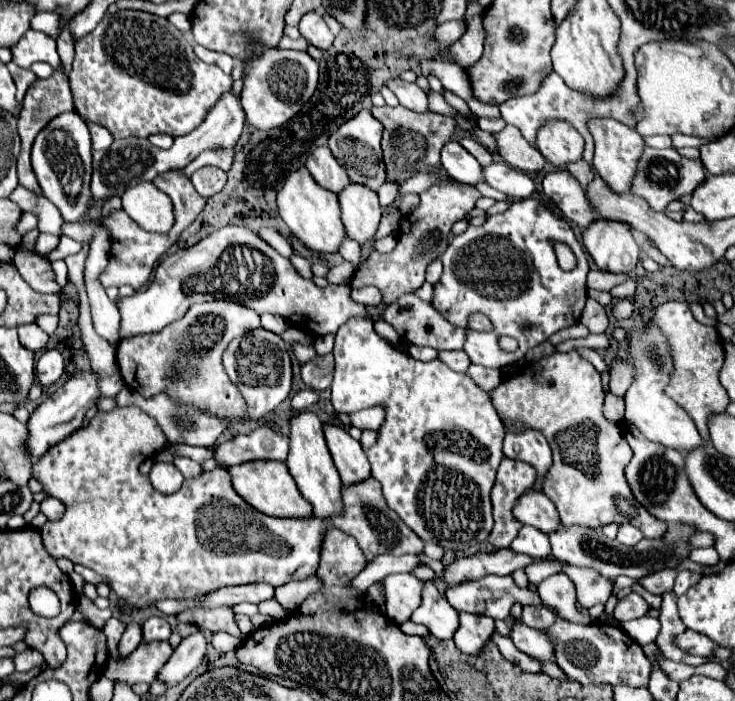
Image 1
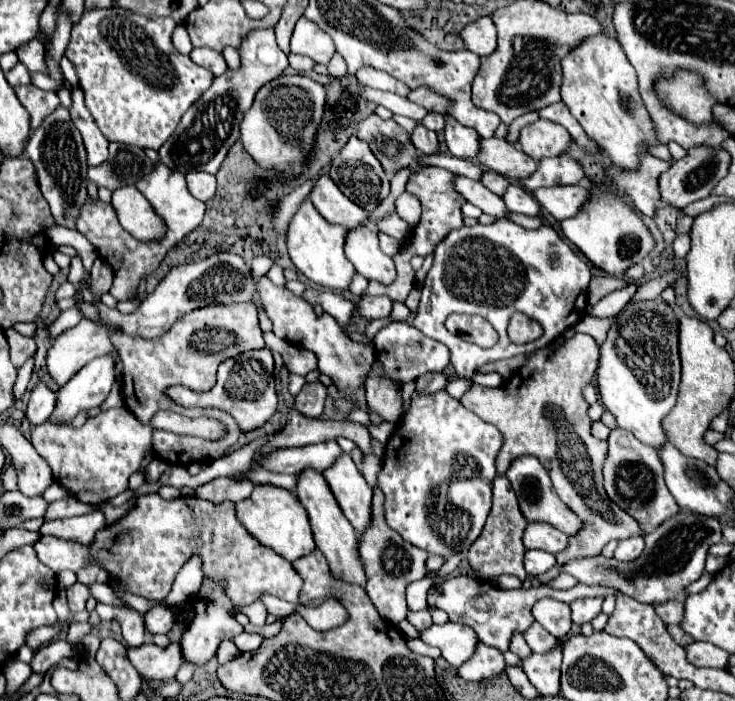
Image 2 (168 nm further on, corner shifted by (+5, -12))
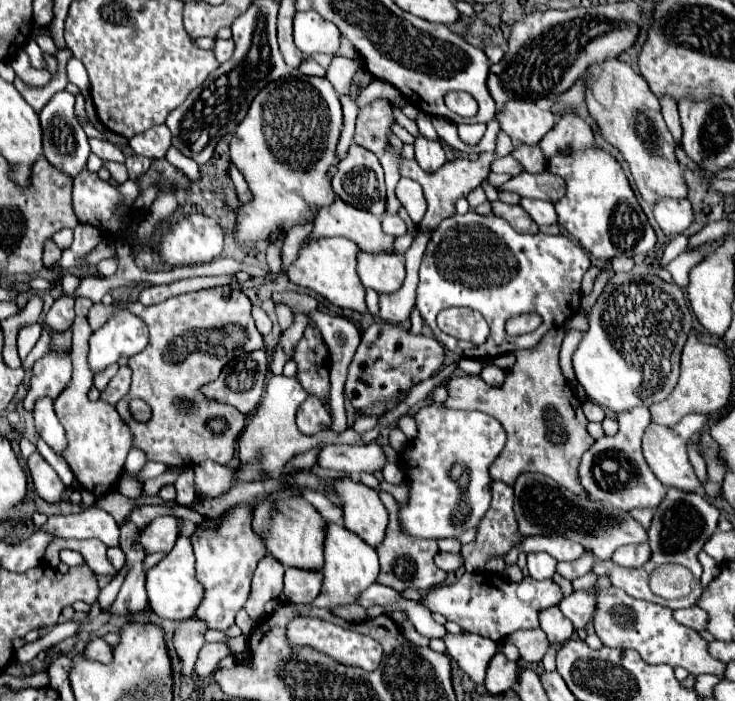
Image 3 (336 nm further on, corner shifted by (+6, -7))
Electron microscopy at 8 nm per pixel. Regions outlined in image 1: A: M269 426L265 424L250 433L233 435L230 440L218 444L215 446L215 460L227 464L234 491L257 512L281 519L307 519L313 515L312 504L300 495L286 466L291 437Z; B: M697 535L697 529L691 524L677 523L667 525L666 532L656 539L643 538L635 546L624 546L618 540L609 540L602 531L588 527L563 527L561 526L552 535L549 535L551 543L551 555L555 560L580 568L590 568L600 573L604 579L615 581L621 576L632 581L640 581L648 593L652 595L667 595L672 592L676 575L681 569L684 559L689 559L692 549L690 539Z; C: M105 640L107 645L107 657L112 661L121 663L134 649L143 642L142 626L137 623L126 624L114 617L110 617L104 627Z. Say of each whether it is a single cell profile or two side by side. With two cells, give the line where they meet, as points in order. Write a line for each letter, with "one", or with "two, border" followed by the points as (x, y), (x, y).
A: two, border (285, 463), (272, 459), (256, 459), (228, 466)
B: two, border (678, 569), (667, 568), (654, 571), (638, 580)
C: two, border (127, 625), (121, 633), (118, 643), (118, 649), (127, 656)

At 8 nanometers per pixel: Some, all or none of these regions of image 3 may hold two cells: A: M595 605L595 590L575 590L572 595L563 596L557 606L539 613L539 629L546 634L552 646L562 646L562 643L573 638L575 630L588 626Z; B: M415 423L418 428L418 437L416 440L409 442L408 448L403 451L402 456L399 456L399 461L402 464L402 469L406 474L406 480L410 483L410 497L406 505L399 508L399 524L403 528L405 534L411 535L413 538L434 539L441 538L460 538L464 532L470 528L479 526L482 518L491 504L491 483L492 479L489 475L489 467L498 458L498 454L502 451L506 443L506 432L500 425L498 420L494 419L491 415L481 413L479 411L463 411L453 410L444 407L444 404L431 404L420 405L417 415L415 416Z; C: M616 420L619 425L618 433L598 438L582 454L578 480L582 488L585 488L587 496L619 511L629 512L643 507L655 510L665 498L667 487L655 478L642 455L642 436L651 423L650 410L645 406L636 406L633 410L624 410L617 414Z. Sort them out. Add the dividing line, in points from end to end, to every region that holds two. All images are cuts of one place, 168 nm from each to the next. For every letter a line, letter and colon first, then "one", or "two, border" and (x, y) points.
A: two, border (557, 606), (566, 618), (575, 629)
B: one
C: one

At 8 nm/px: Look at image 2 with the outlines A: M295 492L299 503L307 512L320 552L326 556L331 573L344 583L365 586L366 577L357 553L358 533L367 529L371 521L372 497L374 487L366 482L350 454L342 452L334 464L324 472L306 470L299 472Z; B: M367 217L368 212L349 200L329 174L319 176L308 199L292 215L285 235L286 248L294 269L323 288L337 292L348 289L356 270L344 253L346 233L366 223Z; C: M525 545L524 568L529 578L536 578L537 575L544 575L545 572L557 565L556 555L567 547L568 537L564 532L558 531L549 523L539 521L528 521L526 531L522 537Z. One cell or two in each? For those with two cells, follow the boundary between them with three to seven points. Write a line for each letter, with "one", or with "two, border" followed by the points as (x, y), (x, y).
A: two, border (322, 472), (323, 478), (330, 489), (329, 491), (338, 504), (338, 508), (357, 533)
B: two, border (308, 198), (324, 218), (329, 222), (342, 225), (348, 230)
C: two, border (525, 549), (543, 549), (555, 555)

